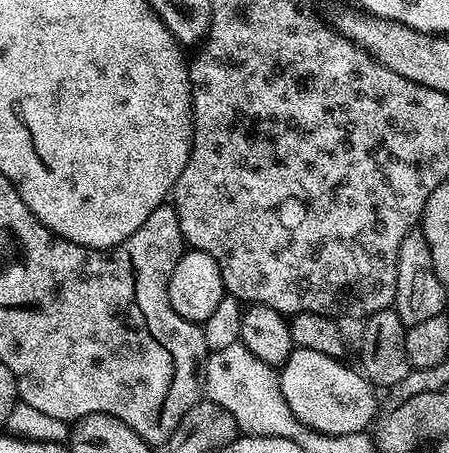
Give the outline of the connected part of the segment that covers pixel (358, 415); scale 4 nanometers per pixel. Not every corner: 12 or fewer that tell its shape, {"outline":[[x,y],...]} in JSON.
{"outline":[[295,348],[284,399],[321,434],[362,433],[379,409],[364,375]]}

